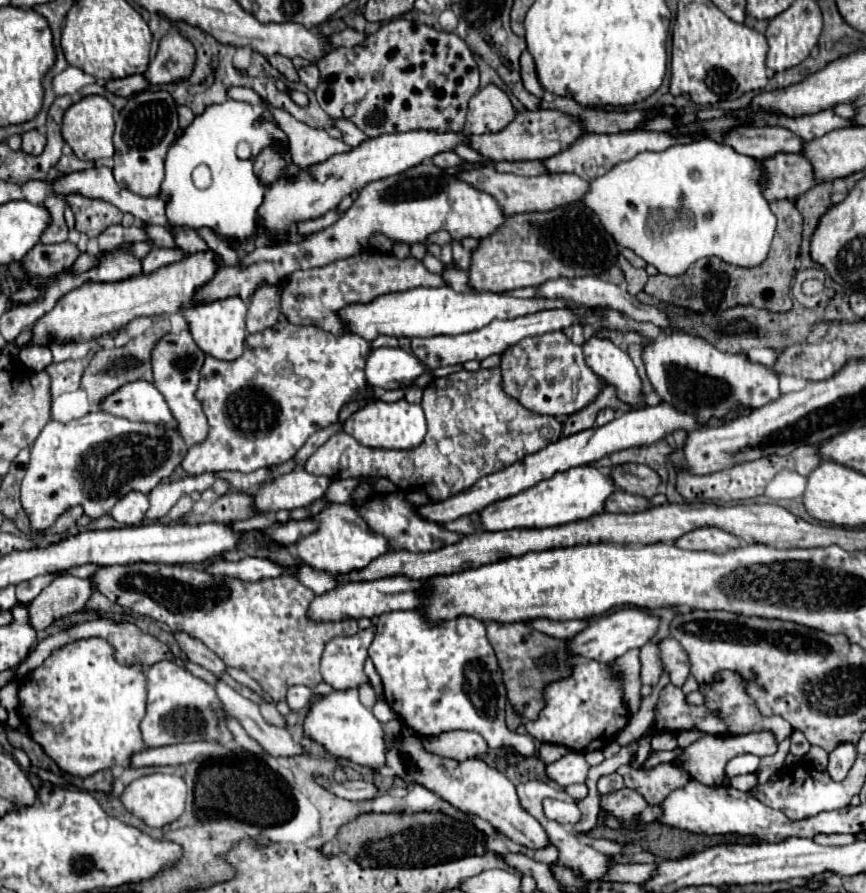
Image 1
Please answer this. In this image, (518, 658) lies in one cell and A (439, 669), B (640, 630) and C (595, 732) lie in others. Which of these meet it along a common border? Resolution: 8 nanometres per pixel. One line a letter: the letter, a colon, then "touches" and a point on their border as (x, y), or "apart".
A: touches (497, 661)
B: touches (570, 649)
C: touches (544, 689)

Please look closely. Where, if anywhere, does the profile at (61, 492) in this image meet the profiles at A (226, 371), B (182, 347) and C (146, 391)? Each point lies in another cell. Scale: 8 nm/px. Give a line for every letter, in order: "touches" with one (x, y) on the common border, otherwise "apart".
A: touches (184, 456)
B: touches (182, 438)
C: touches (137, 421)

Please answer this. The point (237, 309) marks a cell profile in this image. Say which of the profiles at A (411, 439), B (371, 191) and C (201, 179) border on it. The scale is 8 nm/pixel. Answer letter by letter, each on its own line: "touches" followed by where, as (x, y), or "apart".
A: apart
B: touches (223, 298)
C: apart

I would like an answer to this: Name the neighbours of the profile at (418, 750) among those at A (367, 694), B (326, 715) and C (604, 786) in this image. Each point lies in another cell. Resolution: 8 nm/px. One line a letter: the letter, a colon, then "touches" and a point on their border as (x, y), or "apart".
A: apart
B: touches (387, 750)
C: apart

